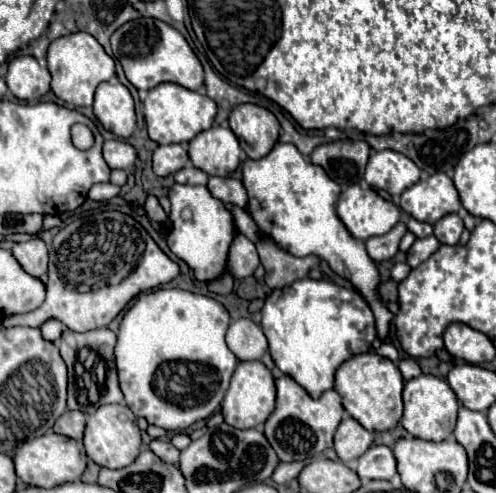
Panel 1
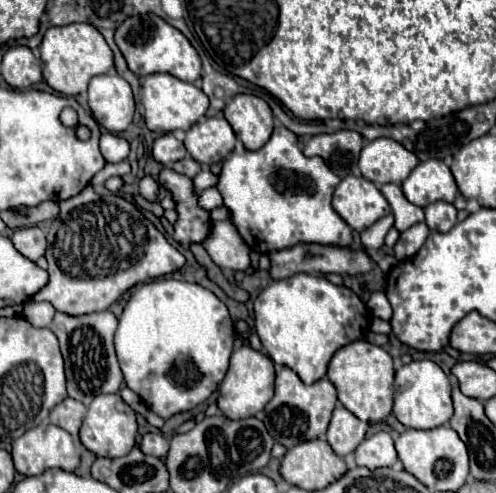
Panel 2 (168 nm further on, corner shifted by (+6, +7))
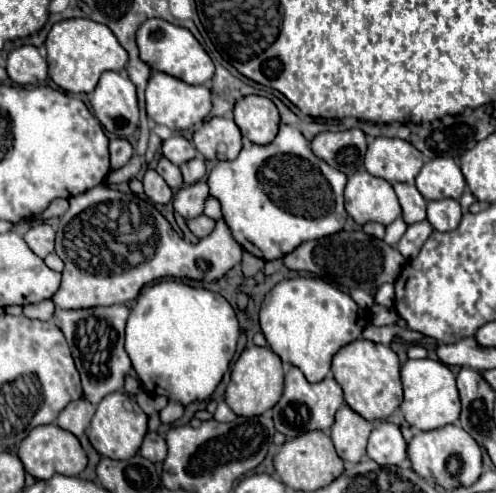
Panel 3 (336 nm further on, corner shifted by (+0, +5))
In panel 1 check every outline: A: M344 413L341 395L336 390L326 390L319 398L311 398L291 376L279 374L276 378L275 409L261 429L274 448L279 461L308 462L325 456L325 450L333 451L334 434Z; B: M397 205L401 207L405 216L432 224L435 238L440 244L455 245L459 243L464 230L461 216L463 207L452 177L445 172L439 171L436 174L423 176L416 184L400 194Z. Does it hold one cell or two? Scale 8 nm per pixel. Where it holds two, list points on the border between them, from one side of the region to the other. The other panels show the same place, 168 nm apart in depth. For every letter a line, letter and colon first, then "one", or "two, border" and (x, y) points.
A: one
B: two, border (460, 214), (457, 212), (447, 213), (434, 225)

